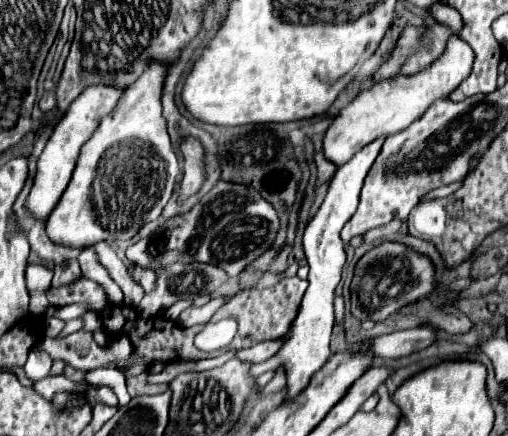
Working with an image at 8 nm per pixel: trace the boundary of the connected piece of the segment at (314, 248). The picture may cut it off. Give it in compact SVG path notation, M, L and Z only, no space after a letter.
M383 136L379 140L373 140L371 144L367 144L367 148L361 148L347 164L337 168L331 184L329 184L329 192L325 196L325 202L321 204L319 212L305 228L303 250L305 250L307 262L309 262L309 278L307 278L309 288L303 296L299 316L295 318L295 324L291 324L291 328L289 328L287 342L283 344L279 354L275 354L271 358L273 368L285 366L285 370L287 370L287 398L295 396L295 392L301 392L307 386L307 380L311 380L311 376L331 356L329 338L331 338L333 322L335 322L333 298L335 298L335 288L341 280L341 268L345 264L345 244L343 244L339 232L345 226L345 222L355 214L363 180L365 180L371 164L375 162L377 154L381 152L383 142L385 142Z

